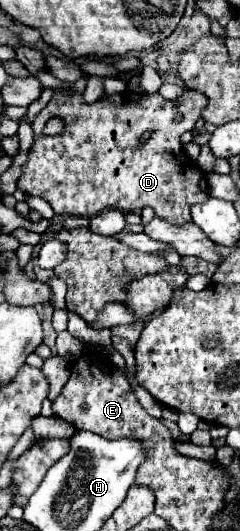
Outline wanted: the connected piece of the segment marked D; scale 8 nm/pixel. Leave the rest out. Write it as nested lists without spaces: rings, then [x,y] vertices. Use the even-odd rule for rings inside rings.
[[[186,89],[186,91],[176,99],[178,109],[176,109],[174,101],[164,99],[164,97],[158,95],[158,93],[150,93],[150,95],[144,93],[144,95],[140,95],[140,93],[124,91],[124,93],[118,93],[118,95],[110,95],[110,97],[106,95],[106,97],[102,97],[100,101],[94,101],[94,103],[86,103],[84,97],[82,97],[80,93],[62,93],[62,91],[54,91],[50,103],[48,103],[48,105],[34,117],[34,121],[32,121],[34,145],[30,147],[30,151],[28,151],[28,161],[26,161],[26,165],[22,167],[22,175],[20,175],[20,179],[18,179],[18,189],[24,191],[24,193],[28,193],[28,195],[36,195],[36,197],[46,199],[46,201],[52,205],[52,209],[54,209],[56,215],[94,217],[94,215],[102,213],[104,209],[112,209],[112,207],[122,209],[122,211],[136,211],[136,209],[142,209],[142,207],[150,205],[150,207],[156,211],[156,215],[162,215],[164,219],[170,219],[170,221],[174,221],[174,223],[190,221],[190,207],[192,207],[194,203],[206,201],[206,199],[210,197],[210,193],[208,193],[206,177],[200,173],[200,169],[196,167],[196,163],[184,153],[184,149],[182,149],[182,159],[180,159],[180,135],[182,135],[182,131],[192,131],[192,129],[194,129],[194,123],[196,123],[196,119],[200,117],[200,111],[206,107],[206,103],[208,103],[206,95],[202,95],[202,93],[198,93],[198,91],[190,91],[190,89]],[[176,111],[182,113],[182,121],[180,121],[180,123],[174,123]],[[50,117],[60,117],[60,119],[64,121],[64,131],[62,131],[60,135],[50,137],[50,135],[44,135],[44,133],[42,133],[42,129],[44,129],[44,125],[46,125],[46,121],[48,121]],[[146,131],[154,131],[154,133],[152,133],[152,137],[150,137],[148,141],[142,141],[142,135],[144,135]]]

